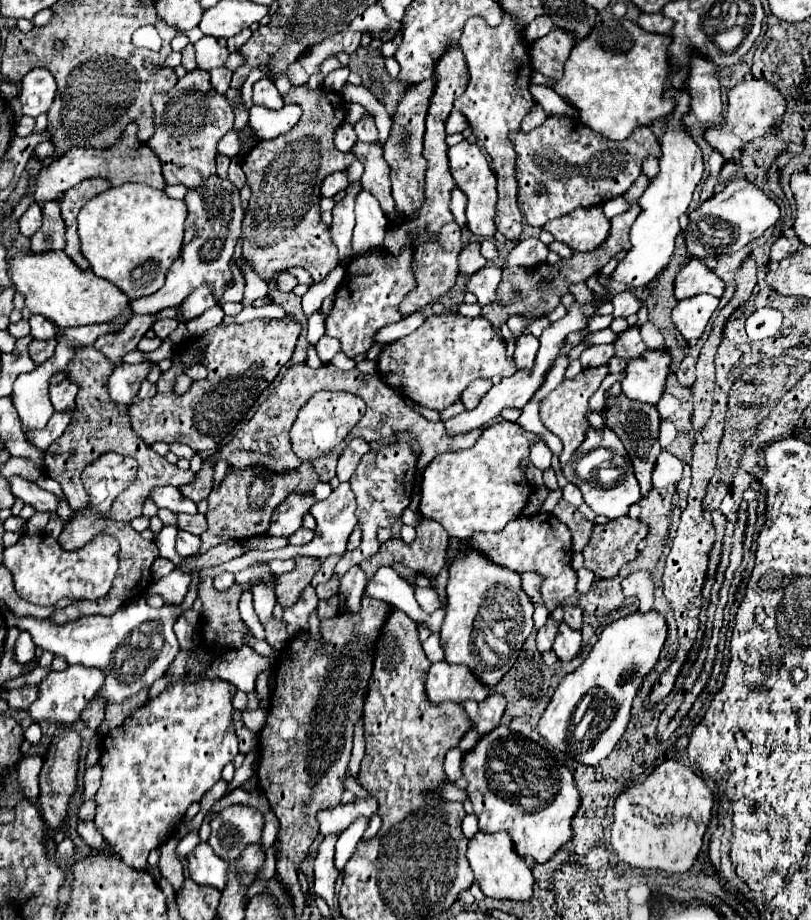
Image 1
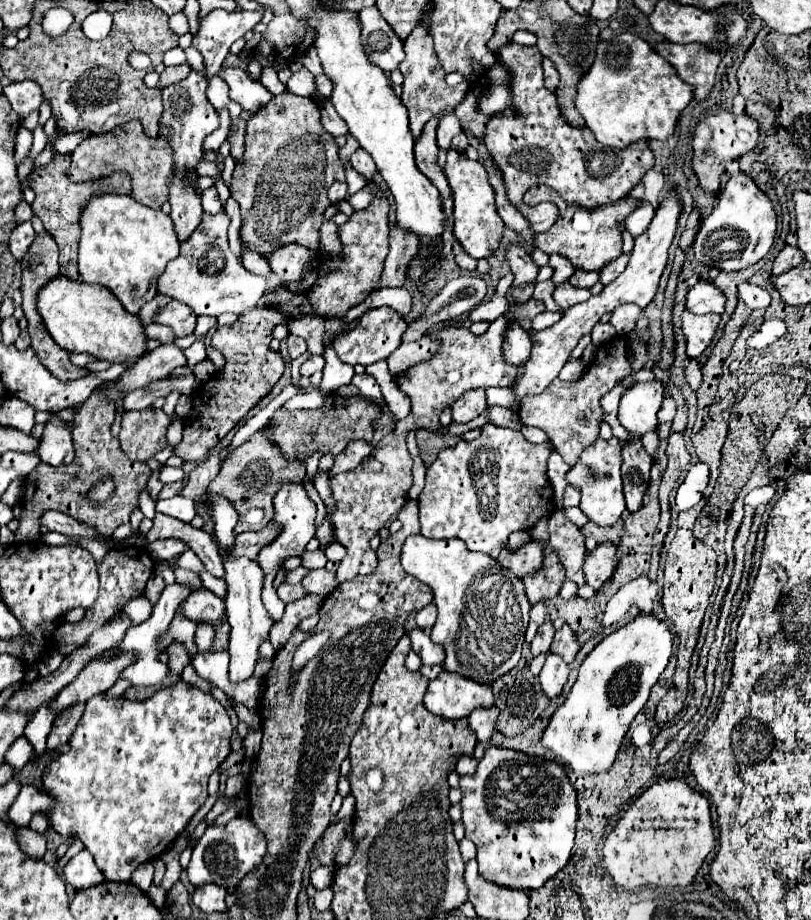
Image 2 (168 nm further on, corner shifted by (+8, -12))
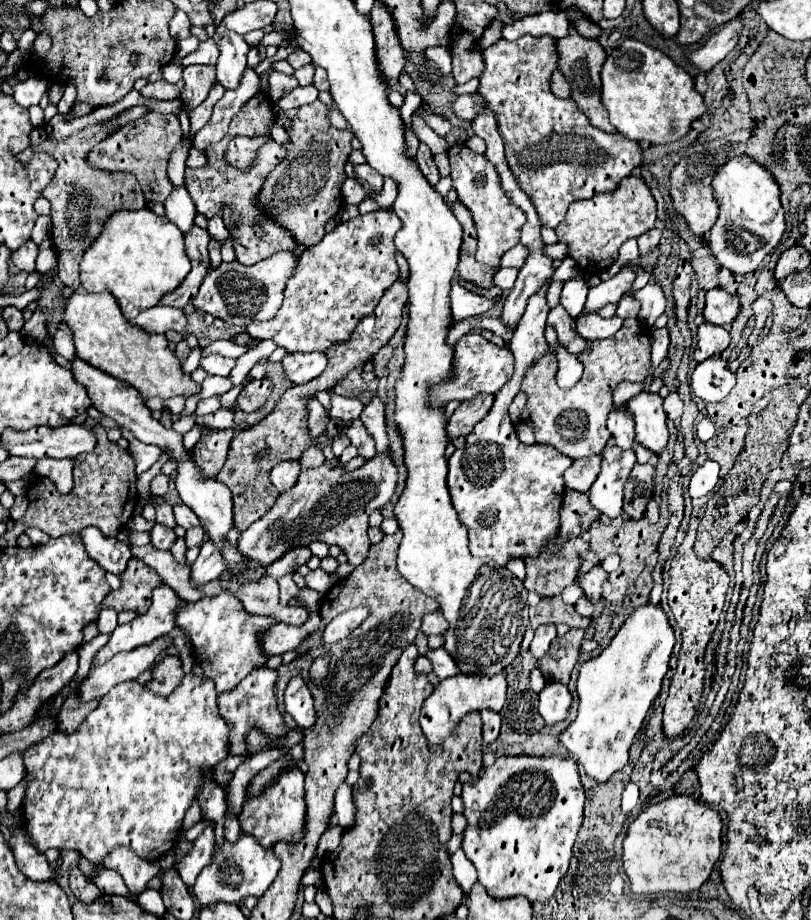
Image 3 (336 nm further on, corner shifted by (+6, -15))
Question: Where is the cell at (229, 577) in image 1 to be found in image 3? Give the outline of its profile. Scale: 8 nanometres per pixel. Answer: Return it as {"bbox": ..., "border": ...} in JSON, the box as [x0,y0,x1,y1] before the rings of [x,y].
{"bbox":[93,584,187,666],"border":[[[159,584],[159,586],[153,590],[153,602],[151,602],[149,610],[147,610],[145,614],[137,616],[135,620],[131,620],[129,624],[119,624],[119,626],[111,632],[109,642],[93,656],[93,666],[105,664],[107,660],[111,660],[111,658],[113,658],[115,654],[119,654],[119,652],[129,652],[129,650],[135,650],[137,646],[143,646],[143,644],[153,642],[153,640],[159,638],[159,636],[167,636],[167,634],[175,628],[177,612],[179,612],[181,608],[185,608],[185,606],[187,606],[187,602],[181,600],[181,598],[177,596],[177,592],[175,592],[171,586]]]}

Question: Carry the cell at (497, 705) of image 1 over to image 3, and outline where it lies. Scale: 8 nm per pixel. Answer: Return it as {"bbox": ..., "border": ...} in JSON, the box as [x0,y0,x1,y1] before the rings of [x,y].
{"bbox":[481,710,501,744],"border":[[[483,710],[481,716],[483,716],[483,742],[491,744],[499,736],[501,718],[499,718],[499,714],[495,714],[491,710]]]}

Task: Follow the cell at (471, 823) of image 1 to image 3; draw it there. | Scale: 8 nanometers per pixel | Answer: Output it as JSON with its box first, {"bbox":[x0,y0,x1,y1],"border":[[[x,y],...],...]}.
{"bbox":[451,848,477,894],"border":[[[461,848],[451,856],[451,862],[453,862],[453,876],[465,888],[465,894],[467,894],[477,880],[475,866],[469,862],[469,858],[465,856],[465,852]]]}

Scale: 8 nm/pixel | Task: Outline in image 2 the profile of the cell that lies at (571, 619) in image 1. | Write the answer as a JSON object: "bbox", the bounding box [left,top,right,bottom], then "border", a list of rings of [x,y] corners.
{"bbox":[549,625,579,663],"border":[[[563,625],[555,637],[553,637],[553,645],[549,649],[551,653],[557,653],[563,661],[571,663],[579,651],[579,643],[577,643],[577,637],[575,633],[569,629],[569,625]]]}

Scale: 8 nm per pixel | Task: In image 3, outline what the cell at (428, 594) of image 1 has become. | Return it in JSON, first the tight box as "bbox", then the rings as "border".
{"bbox":[421,610,447,636],"border":[[[439,610],[423,616],[423,624],[421,624],[421,630],[431,636],[431,634],[443,634],[447,630],[447,622],[443,620],[443,614]]]}

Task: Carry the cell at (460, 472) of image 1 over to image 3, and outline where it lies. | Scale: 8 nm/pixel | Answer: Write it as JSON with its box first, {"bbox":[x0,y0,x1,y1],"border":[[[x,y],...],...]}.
{"bbox":[447,282,573,566],"border":[[[545,282],[541,290],[527,300],[525,314],[509,342],[509,350],[515,356],[515,374],[499,392],[495,392],[493,408],[479,424],[475,424],[473,432],[467,436],[465,448],[455,450],[447,460],[447,488],[453,508],[459,514],[459,522],[469,530],[469,550],[473,556],[493,558],[499,566],[505,566],[507,560],[515,556],[535,556],[547,540],[557,536],[559,508],[565,492],[563,472],[573,462],[553,446],[537,444],[535,448],[519,442],[507,414],[529,366],[549,352],[545,340],[545,320],[549,314],[545,292],[549,284],[551,282]]]}

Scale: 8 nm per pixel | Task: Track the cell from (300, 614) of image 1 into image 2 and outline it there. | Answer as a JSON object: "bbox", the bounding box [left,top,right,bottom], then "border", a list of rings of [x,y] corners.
{"bbox":[277,583,307,603],"border":[[[281,583],[277,587],[277,595],[279,599],[283,599],[285,603],[291,603],[291,601],[297,601],[299,597],[305,597],[307,591],[303,589],[303,585],[289,585],[289,583]]]}

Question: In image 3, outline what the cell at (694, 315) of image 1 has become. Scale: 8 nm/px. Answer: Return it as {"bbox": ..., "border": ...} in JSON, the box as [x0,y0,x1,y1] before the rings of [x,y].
{"bbox":[693,322,731,362],"border":[[[703,322],[699,324],[699,330],[697,330],[697,348],[693,352],[693,358],[697,362],[703,362],[713,354],[723,352],[729,346],[729,342],[731,342],[731,336],[723,326]]]}

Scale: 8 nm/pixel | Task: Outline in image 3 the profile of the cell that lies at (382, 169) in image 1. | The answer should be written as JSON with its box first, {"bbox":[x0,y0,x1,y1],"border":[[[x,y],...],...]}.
{"bbox":[247,210,401,352],"border":[[[375,210],[337,224],[315,248],[301,252],[277,314],[265,322],[253,320],[247,332],[257,340],[269,338],[289,352],[325,352],[331,342],[347,340],[357,322],[373,312],[383,292],[399,276],[393,246],[399,228],[401,220],[391,210]]]}

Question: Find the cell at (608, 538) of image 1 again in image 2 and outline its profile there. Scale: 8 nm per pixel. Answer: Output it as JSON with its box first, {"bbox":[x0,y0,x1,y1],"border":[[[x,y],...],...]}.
{"bbox":[585,543,617,591],"border":[[[601,543],[595,551],[587,553],[585,557],[585,579],[597,591],[615,571],[617,563],[617,549],[613,543]]]}

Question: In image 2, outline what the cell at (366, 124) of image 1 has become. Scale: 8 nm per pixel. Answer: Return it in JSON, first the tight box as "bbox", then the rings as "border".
{"bbox":[351,149,375,181],"border":[[[359,149],[359,151],[353,153],[351,165],[353,165],[353,169],[355,169],[357,173],[361,173],[365,179],[369,179],[369,181],[373,179],[373,175],[375,175],[375,163],[373,163],[373,159],[369,157],[369,153],[365,153],[363,149]]]}

